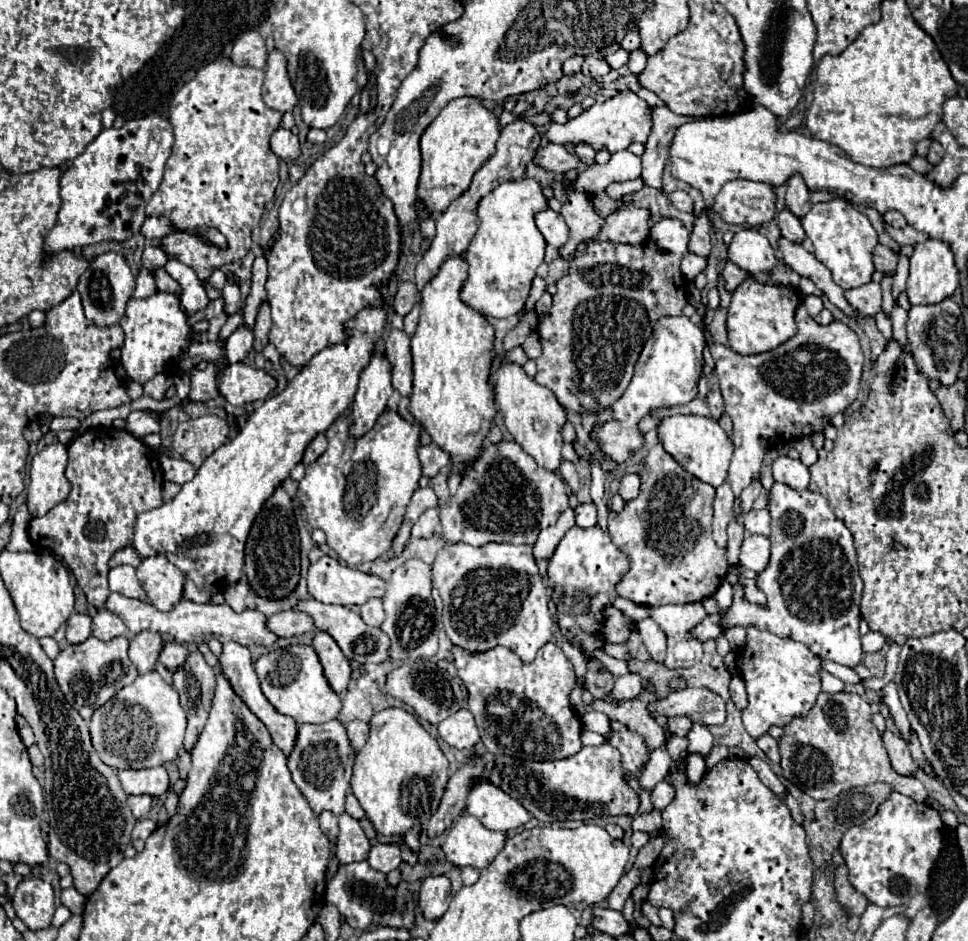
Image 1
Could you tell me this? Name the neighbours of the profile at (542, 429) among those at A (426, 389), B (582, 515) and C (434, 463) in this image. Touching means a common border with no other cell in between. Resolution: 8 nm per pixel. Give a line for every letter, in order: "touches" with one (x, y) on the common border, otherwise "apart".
A: touches (492, 386)
B: apart
C: apart

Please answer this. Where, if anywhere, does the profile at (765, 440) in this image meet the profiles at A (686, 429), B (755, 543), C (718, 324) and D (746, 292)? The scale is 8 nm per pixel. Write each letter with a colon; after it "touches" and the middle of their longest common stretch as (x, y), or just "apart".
A: touches (730, 458)
B: apart
C: touches (720, 343)
D: touches (773, 347)

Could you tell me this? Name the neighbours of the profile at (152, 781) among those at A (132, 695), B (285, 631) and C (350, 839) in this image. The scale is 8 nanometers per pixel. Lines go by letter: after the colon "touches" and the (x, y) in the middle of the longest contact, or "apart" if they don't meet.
A: touches (140, 769)
B: apart
C: apart

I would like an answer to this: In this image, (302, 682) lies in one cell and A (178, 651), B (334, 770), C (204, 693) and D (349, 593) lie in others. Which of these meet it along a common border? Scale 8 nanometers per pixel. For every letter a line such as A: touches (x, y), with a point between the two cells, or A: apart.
A: apart
B: touches (318, 723)
C: apart
D: apart

